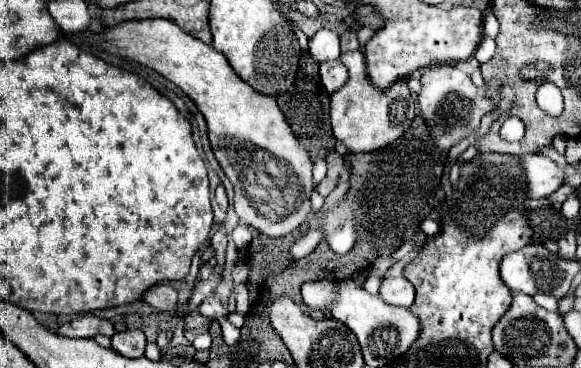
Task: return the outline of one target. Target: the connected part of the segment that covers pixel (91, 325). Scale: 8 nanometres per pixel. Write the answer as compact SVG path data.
M82 316L76 318L68 324L62 324L58 328L60 336L70 336L70 338L94 338L96 334L104 334L104 336L112 336L114 334L114 326L110 320L102 320L96 316Z

